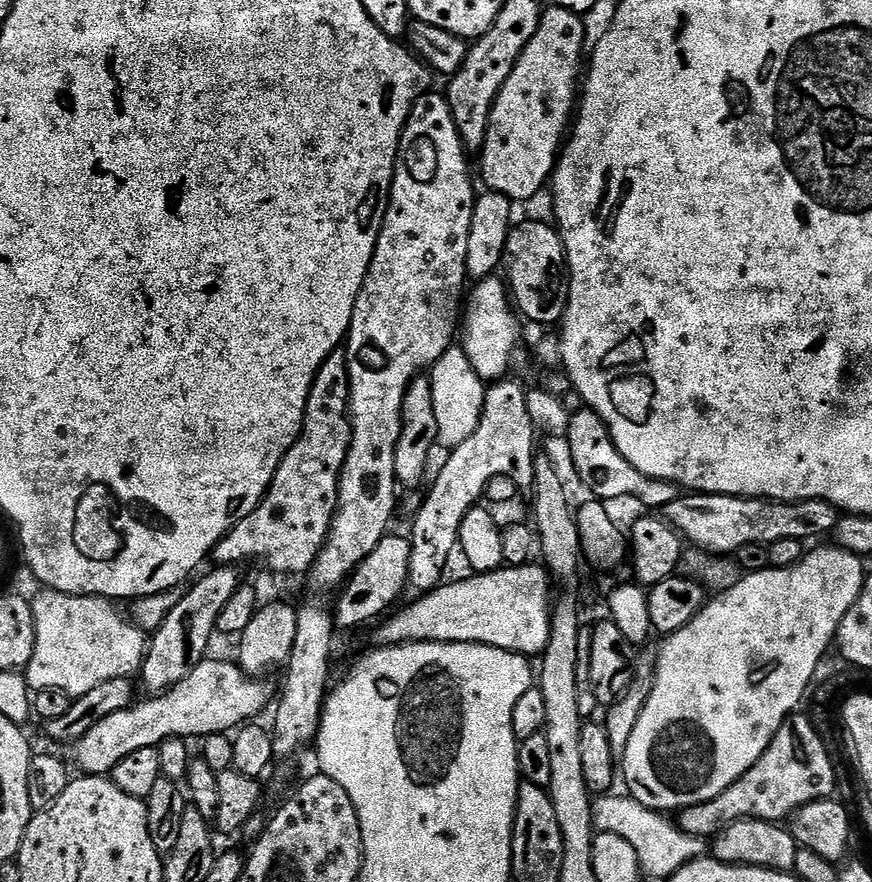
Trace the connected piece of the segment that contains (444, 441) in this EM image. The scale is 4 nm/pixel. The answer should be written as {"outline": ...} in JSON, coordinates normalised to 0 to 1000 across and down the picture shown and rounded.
{"outline":[[[519,392],[502,406],[502,410],[493,418],[495,432],[495,450],[498,451],[498,474],[502,476],[501,505],[509,510],[517,510],[534,501],[550,477],[555,464],[556,432],[545,422],[532,396]]]}

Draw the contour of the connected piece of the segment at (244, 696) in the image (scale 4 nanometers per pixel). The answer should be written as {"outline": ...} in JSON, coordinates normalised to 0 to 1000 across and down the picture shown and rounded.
{"outline":[[[236,746],[222,760],[218,760],[218,764],[213,764],[213,769],[209,769],[209,773],[204,773],[198,780],[175,788],[173,791],[165,791],[162,796],[153,797],[151,802],[144,805],[135,805],[135,810],[126,810],[126,814],[117,814],[117,819],[112,819],[112,823],[108,823],[103,828],[99,828],[99,832],[94,838],[87,840],[85,851],[87,851],[87,862],[92,865],[91,874],[103,880],[117,880],[127,876],[131,868],[135,868],[135,864],[140,864],[140,859],[144,859],[144,855],[154,855],[154,850],[163,850],[164,848],[178,848],[188,839],[194,839],[201,834],[208,837],[233,837],[235,834],[244,834],[251,830],[258,832],[265,831],[267,828],[295,815],[294,812],[303,802],[311,799],[314,794],[314,785],[305,780],[303,773],[292,766],[284,765],[274,752],[261,748],[243,748]]]}

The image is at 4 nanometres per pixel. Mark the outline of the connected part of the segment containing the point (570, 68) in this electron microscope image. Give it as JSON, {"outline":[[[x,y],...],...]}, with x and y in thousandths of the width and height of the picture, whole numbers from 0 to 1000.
{"outline":[[[625,8],[619,16],[617,34],[612,34],[608,48],[603,48],[599,61],[592,67],[591,75],[564,116],[564,128],[560,130],[560,145],[555,150],[555,167],[549,173],[550,195],[563,217],[573,218],[588,229],[617,221],[619,212],[630,207],[636,192],[644,168],[644,155],[663,113],[663,87],[667,82],[665,62],[670,59],[670,27],[665,23],[669,23],[666,15]]]}

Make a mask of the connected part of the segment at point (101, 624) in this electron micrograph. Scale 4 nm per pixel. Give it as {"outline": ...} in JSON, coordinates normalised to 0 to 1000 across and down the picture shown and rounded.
{"outline":[[[46,669],[41,677],[36,677],[37,700],[41,706],[39,741],[30,759],[30,770],[38,786],[48,782],[76,782],[76,787],[89,790],[103,787],[108,778],[126,773],[126,769],[151,769],[165,755],[167,721],[150,702],[136,698],[132,694],[130,681],[117,676],[81,676],[75,671]]]}

